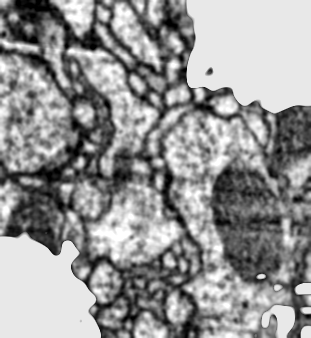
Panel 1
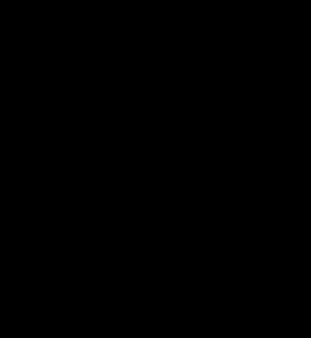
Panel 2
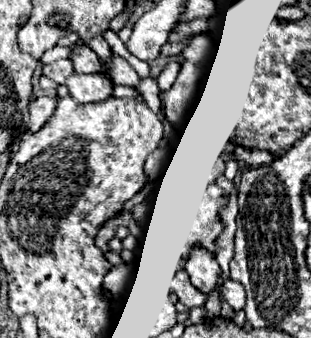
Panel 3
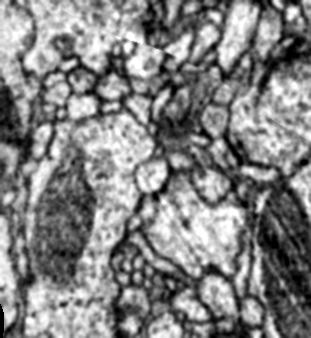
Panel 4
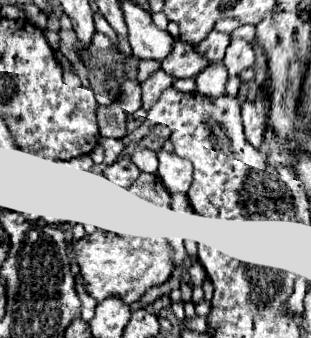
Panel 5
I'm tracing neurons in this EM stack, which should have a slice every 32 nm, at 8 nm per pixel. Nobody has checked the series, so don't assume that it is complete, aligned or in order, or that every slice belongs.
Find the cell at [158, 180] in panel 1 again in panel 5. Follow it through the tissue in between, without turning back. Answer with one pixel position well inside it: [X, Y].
[175, 174]

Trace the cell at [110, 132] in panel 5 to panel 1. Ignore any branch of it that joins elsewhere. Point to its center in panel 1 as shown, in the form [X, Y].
[85, 115]

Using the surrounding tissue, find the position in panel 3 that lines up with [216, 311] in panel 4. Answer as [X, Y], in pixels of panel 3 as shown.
[206, 294]

